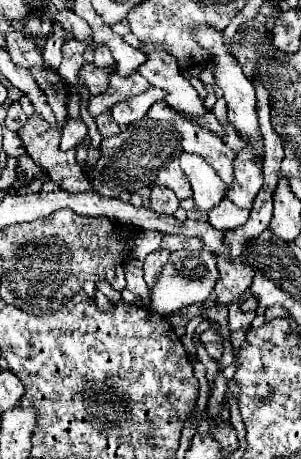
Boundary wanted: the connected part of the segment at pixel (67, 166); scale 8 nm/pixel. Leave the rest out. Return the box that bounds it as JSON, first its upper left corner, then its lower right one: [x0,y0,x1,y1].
[18,114,92,192]

